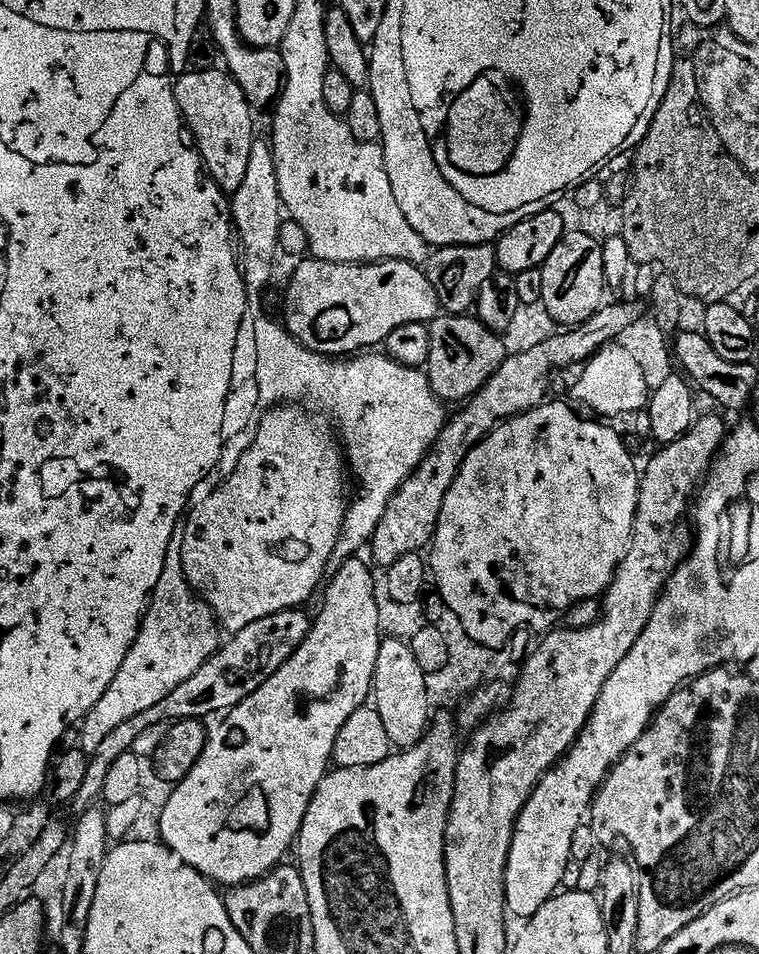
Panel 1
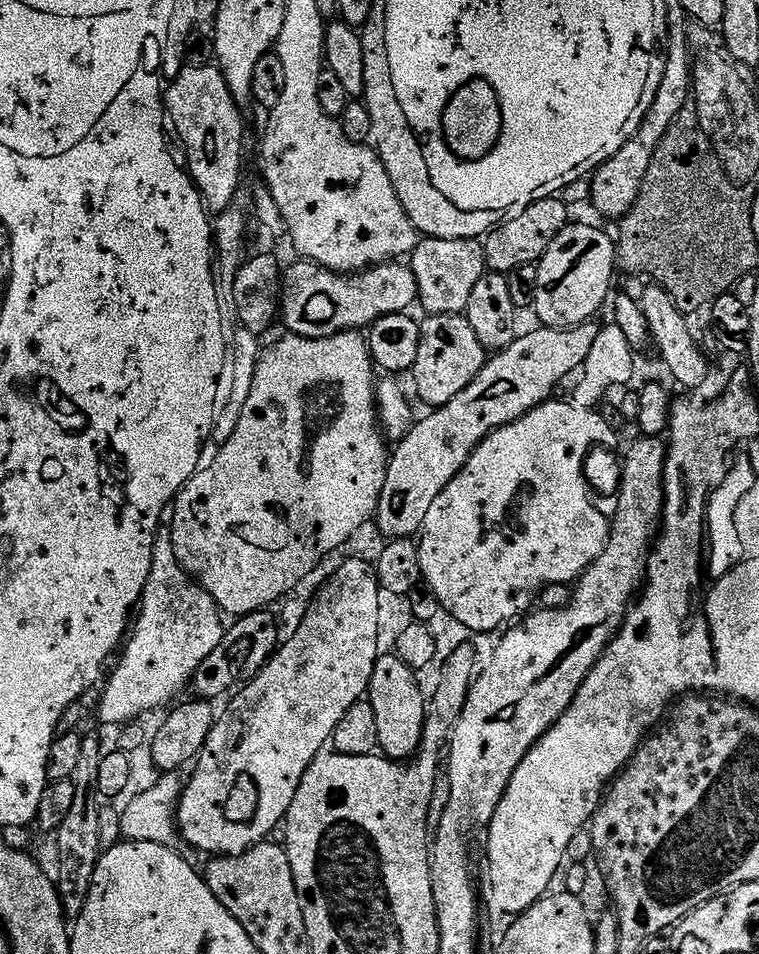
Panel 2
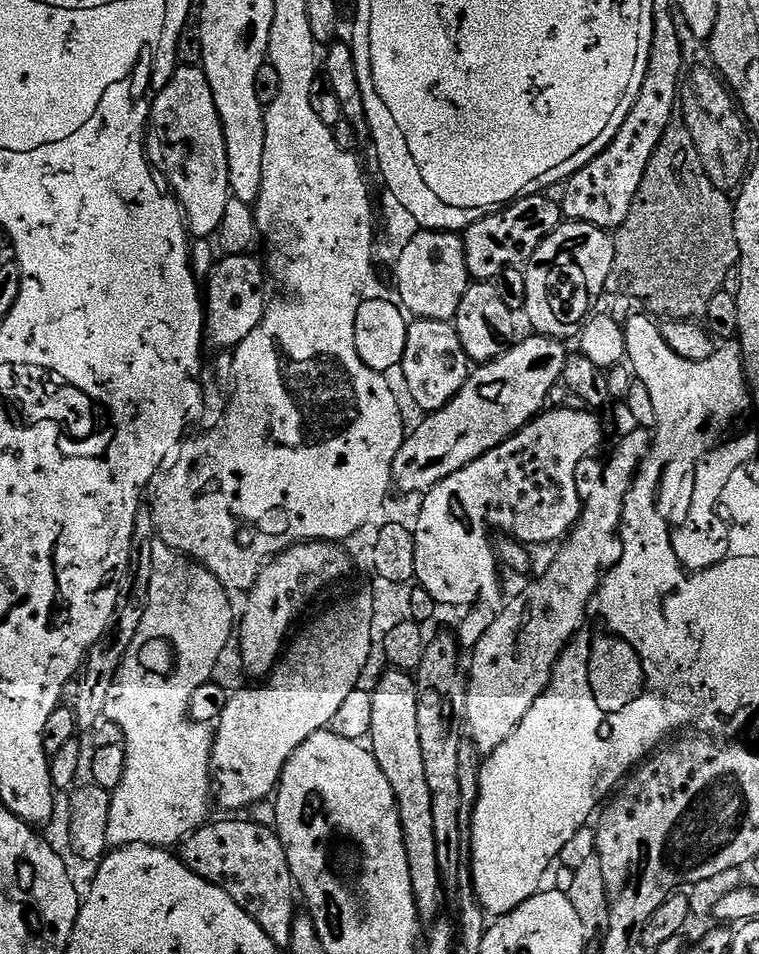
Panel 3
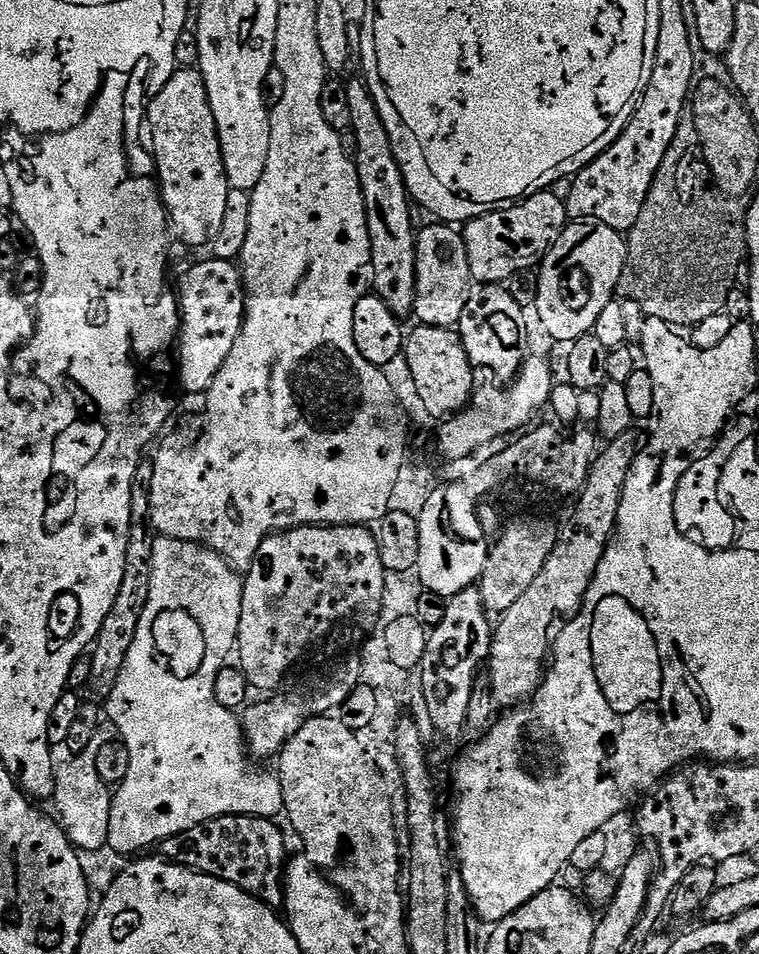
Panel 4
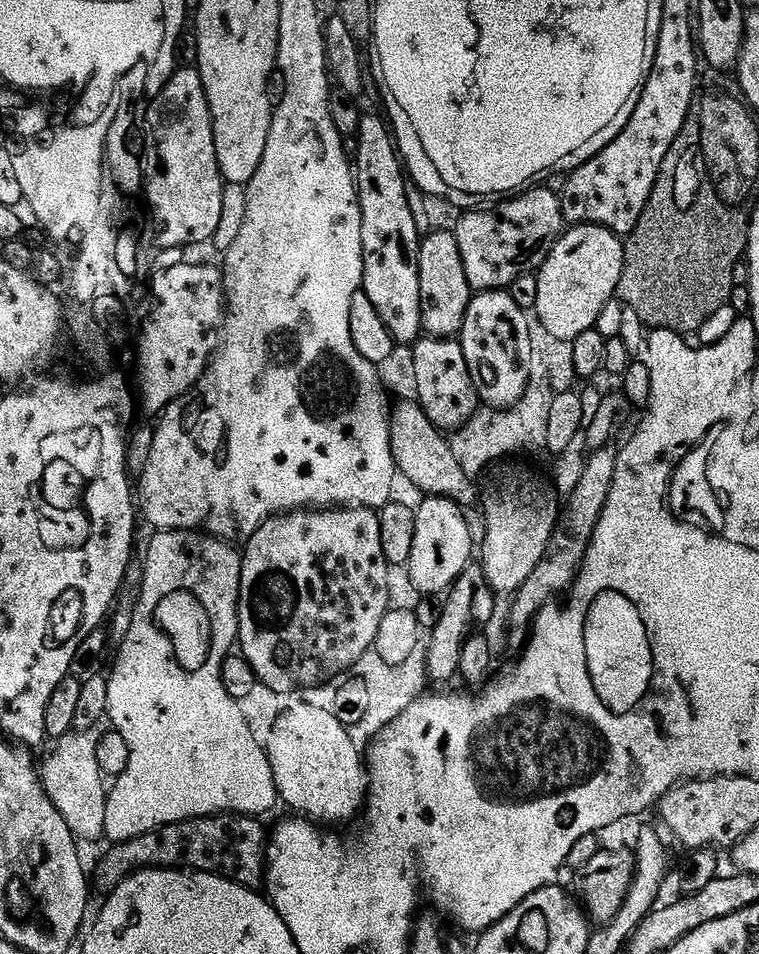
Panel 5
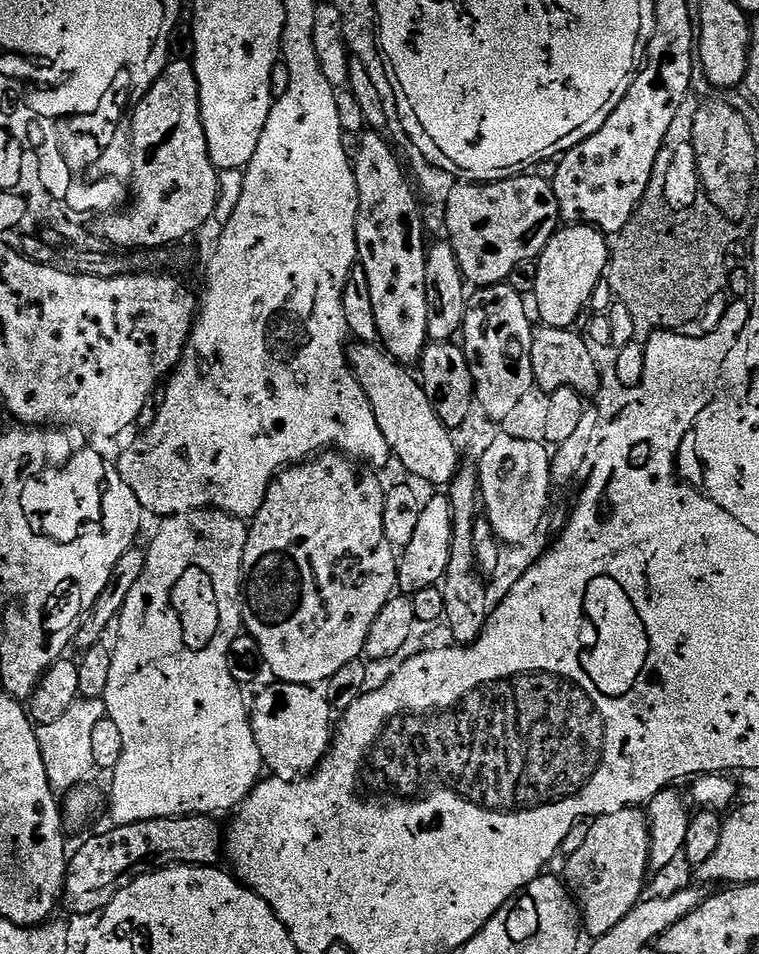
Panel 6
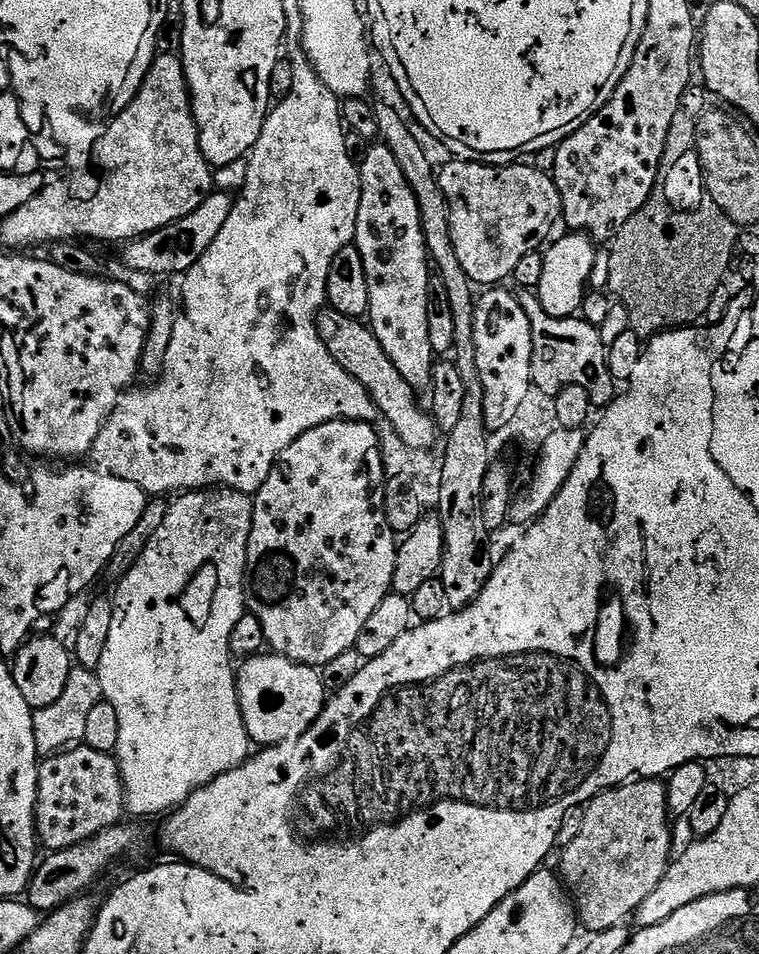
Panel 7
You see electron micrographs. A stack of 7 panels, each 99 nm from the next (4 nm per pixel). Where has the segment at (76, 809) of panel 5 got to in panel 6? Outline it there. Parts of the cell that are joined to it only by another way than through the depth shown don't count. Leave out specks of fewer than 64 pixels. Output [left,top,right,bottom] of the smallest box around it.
[36,698,106,794]

